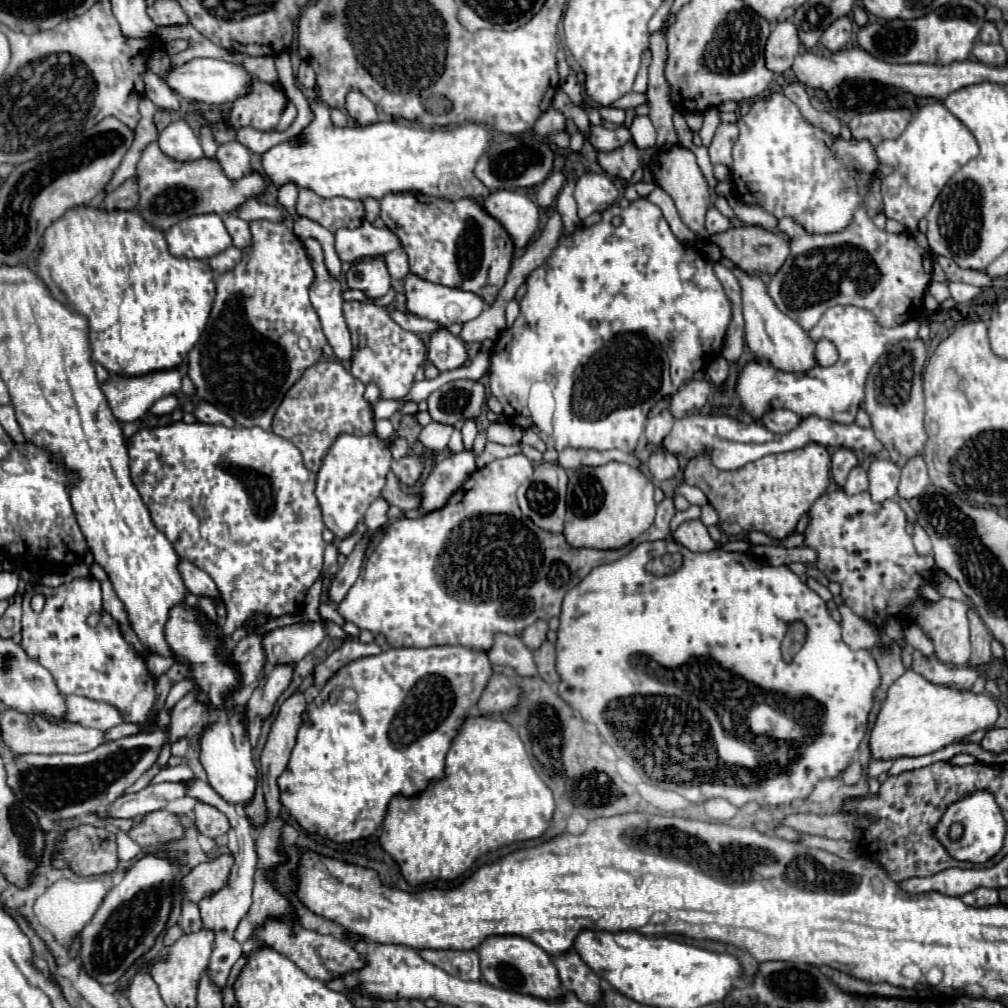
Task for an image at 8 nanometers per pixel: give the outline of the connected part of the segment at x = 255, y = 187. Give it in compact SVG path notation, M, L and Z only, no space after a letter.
M150 143L136 165L136 183L140 191L138 213L142 219L158 231L168 231L172 225L182 221L184 217L198 213L232 213L246 199L264 193L264 177L260 173L250 173L242 177L238 183L226 179L216 159L198 159L194 163L178 163L166 155L162 155L158 143Z

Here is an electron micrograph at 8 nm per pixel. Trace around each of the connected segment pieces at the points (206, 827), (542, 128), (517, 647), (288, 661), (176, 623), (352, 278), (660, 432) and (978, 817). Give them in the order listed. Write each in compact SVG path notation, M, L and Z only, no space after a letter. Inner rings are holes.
M198 803L194 807L194 815L196 815L196 825L198 825L200 833L210 839L218 839L218 837L226 835L230 829L226 815L222 815L222 811L218 811L216 807L210 807L206 803Z
M548 109L540 115L538 123L534 125L534 131L540 135L540 137L546 137L554 131L564 131L566 129L566 119L562 113L554 111L554 109Z
M496 635L494 647L488 653L488 659L494 665L508 665L516 669L520 677L536 677L538 669L534 663L534 653L522 643L520 637Z
M298 623L292 627L274 629L262 637L266 665L296 665L302 657L314 651L324 637L326 631L322 623Z
M182 605L170 611L166 635L170 635L170 647L174 647L174 655L184 657L192 665L192 679L198 683L198 687L202 687L202 699L206 699L206 703L214 709L224 709L226 699L232 697L238 687L238 671L234 669L234 665L228 663L228 653L216 649L220 641L214 635L214 627L210 623L206 623L206 627L210 629L208 637L202 631L204 627L196 621L196 609L188 609L186 605Z
M364 259L354 263L348 271L350 289L360 289L366 297L384 297L390 289L390 275L384 259Z
M662 411L660 415L650 417L648 423L646 423L646 433L644 433L646 435L646 443L654 445L654 447L662 445L662 441L670 433L672 425L674 425L674 417L670 415L670 411Z
M978 789L966 797L950 803L948 809L944 811L942 819L934 827L934 837L944 845L948 855L956 861L970 861L970 863L986 863L988 859L992 859L1002 849L1004 835L1006 835L1004 815L1002 815L994 795L986 789ZM954 821L960 821L964 825L964 835L960 841L950 841L950 837L948 837L948 829Z

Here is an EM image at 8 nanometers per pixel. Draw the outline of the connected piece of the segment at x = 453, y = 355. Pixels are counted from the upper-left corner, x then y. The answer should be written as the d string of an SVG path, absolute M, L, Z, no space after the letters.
M436 331L430 339L428 359L444 373L462 367L468 359L468 353L464 343L458 337L450 335L450 331Z

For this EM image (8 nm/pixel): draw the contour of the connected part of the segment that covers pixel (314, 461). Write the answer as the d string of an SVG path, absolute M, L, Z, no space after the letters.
M320 361L308 367L282 399L272 423L272 431L294 443L304 457L304 465L314 473L338 435L348 433L362 437L370 435L372 427L374 419L370 405L364 401L364 385L358 383L340 361Z

